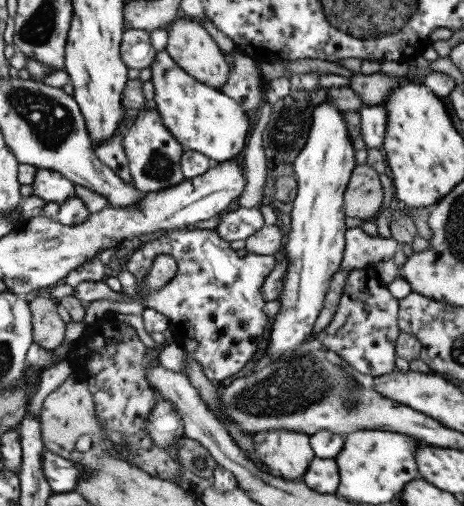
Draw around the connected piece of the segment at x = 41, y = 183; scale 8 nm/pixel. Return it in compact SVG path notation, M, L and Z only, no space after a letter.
M37 168L37 174L34 177L33 196L38 196L46 202L55 201L60 205L67 198L75 197L72 183L59 172Z

